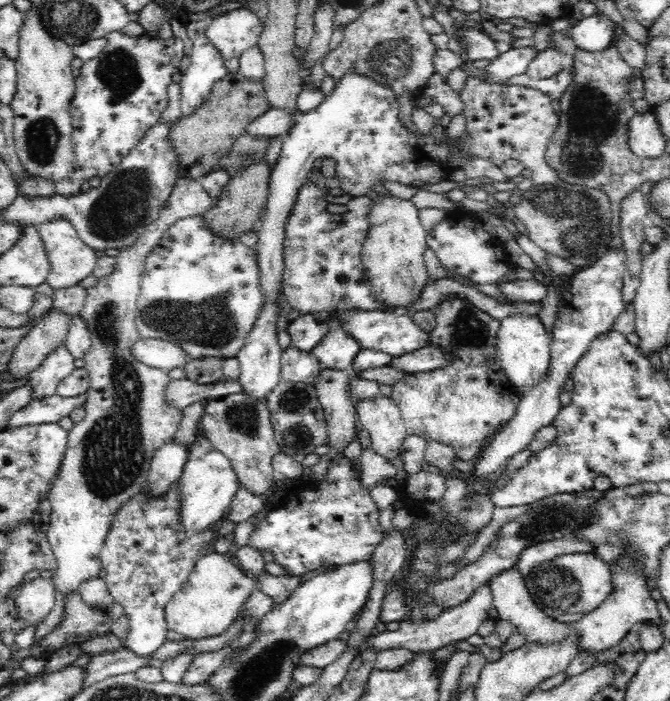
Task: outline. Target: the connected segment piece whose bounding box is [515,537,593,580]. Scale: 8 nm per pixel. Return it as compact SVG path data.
M562 537L525 548L515 566L518 568L518 573L522 575L522 579L525 580L536 567L540 567L544 562L552 560L555 556L592 552L593 544L590 544L587 540Z

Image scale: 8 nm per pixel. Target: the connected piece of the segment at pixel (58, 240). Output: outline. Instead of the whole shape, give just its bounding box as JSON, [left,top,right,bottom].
[38,218,98,290]

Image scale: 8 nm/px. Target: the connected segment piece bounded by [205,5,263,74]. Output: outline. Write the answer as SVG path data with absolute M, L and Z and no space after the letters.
M232 5L224 8L217 14L216 18L206 29L205 35L222 55L227 72L234 74L234 72L239 71L238 60L240 60L242 52L259 44L259 36L262 34L262 31L263 24L255 12L239 5Z

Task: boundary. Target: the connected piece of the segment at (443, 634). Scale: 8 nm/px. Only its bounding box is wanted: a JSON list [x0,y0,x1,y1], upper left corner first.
[360,583,493,653]

